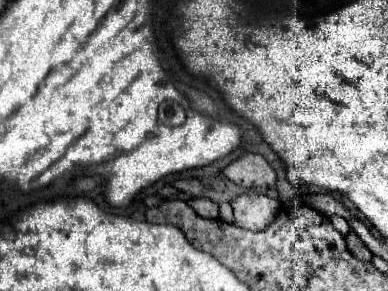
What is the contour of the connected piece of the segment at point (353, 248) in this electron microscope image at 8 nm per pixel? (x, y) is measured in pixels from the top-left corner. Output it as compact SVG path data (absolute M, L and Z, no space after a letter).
M350 231L350 237L348 237L348 249L350 253L356 257L356 259L364 259L364 261L372 261L372 251L360 241L360 237Z

